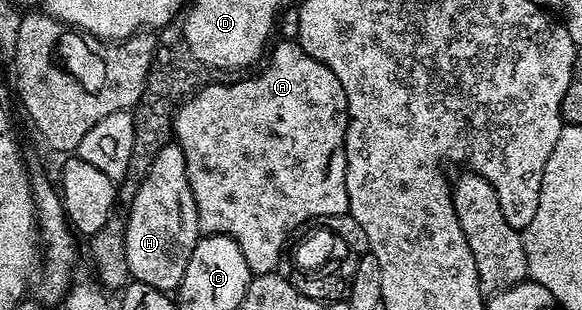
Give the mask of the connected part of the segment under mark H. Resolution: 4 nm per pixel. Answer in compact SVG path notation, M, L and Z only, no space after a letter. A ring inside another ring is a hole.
M175 141L168 142L164 148L158 150L158 155L154 157L153 164L150 165L149 172L146 173L127 213L125 253L131 278L165 293L175 292L186 273L186 265L190 265L190 253L194 253L196 243L202 237L194 205L194 193L190 193L190 181L186 177L186 157Z

